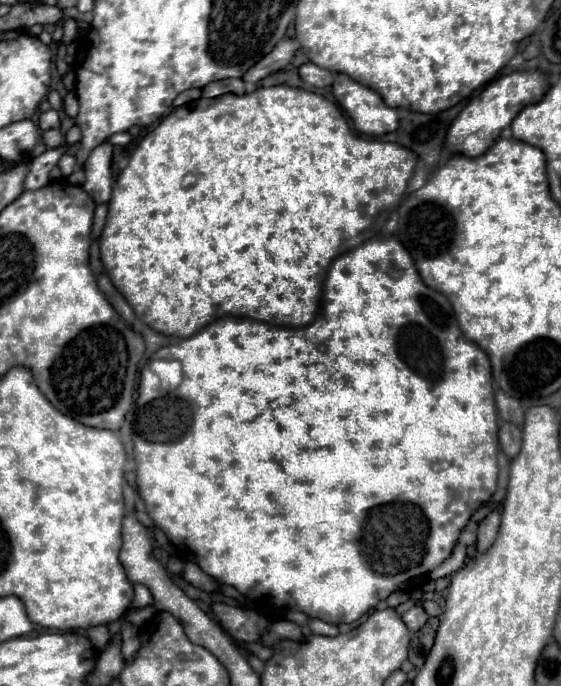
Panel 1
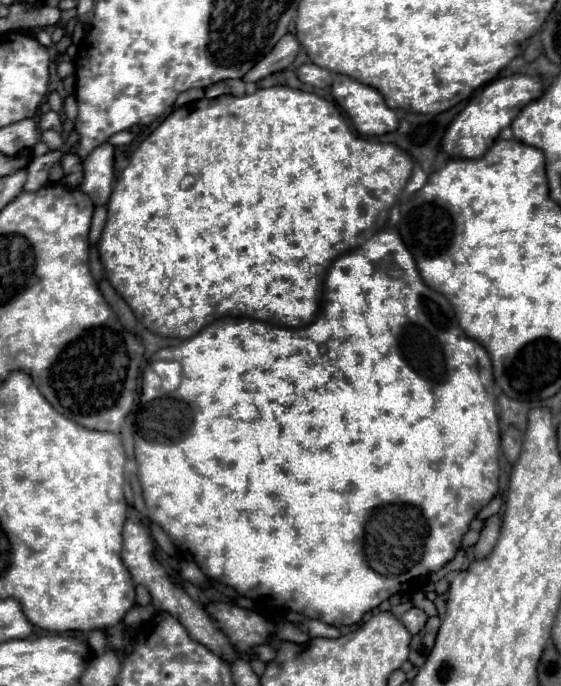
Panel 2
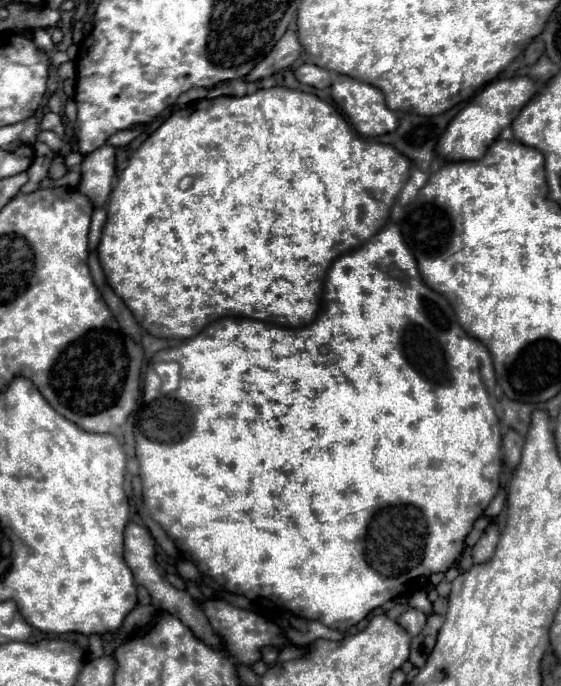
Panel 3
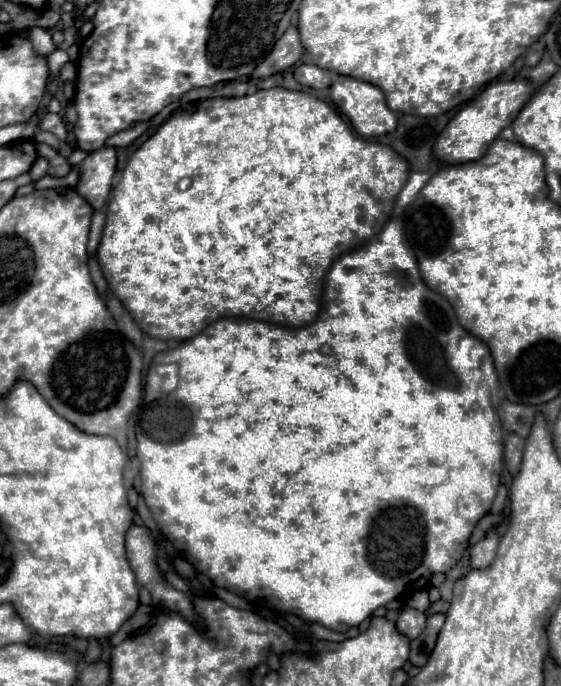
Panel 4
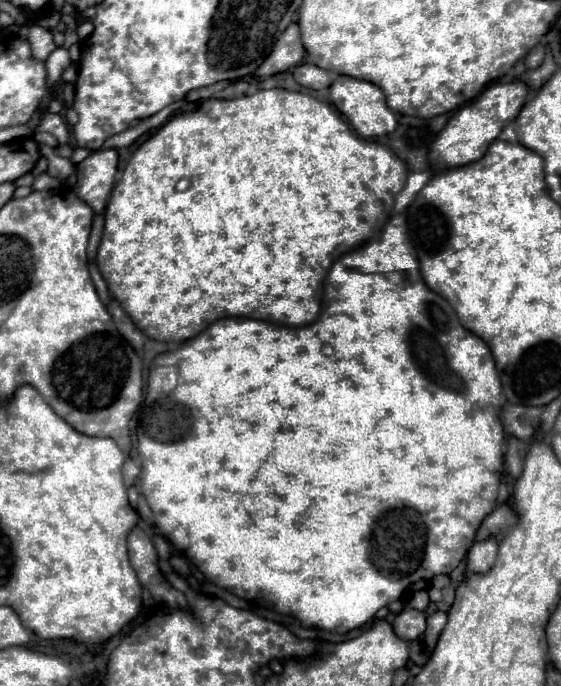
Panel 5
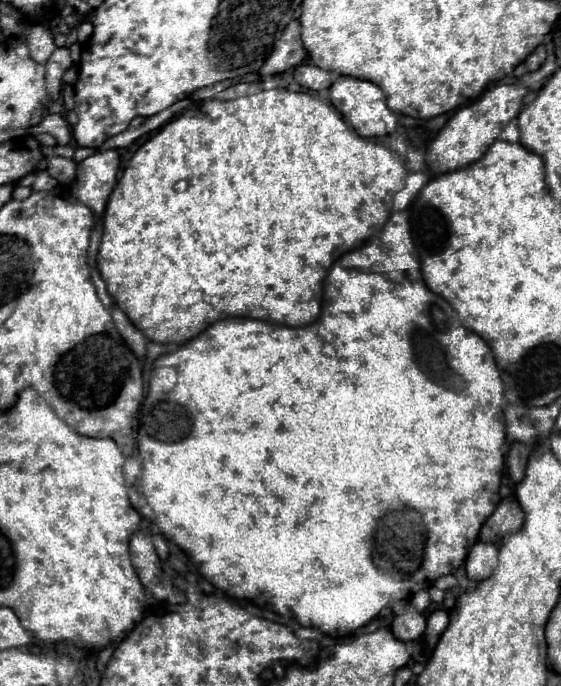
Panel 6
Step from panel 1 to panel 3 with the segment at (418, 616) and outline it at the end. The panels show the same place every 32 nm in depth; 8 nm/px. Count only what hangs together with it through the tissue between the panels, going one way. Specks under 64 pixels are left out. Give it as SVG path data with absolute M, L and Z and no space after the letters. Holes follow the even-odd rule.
M410 608L408 612L404 612L400 618L398 618L398 624L410 634L410 636L418 636L426 624L426 614L416 610L416 608Z

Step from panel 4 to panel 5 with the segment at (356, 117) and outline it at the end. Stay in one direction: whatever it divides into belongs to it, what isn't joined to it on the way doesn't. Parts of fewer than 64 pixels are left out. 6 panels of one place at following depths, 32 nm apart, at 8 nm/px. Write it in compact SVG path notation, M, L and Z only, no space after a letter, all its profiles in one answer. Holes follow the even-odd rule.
M338 76L330 86L330 100L350 120L350 124L362 138L374 138L396 130L396 114L386 106L382 90L370 82L350 76Z

